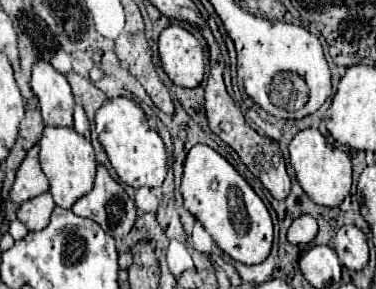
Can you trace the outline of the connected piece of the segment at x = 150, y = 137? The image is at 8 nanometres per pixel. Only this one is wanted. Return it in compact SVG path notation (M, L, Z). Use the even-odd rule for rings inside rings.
M122 96L108 100L96 112L96 132L98 132L100 144L104 146L104 150L108 154L112 168L116 170L118 178L124 184L128 184L132 188L162 186L164 174L168 172L166 146L164 146L160 134L148 126L146 114L136 102L122 98Z

